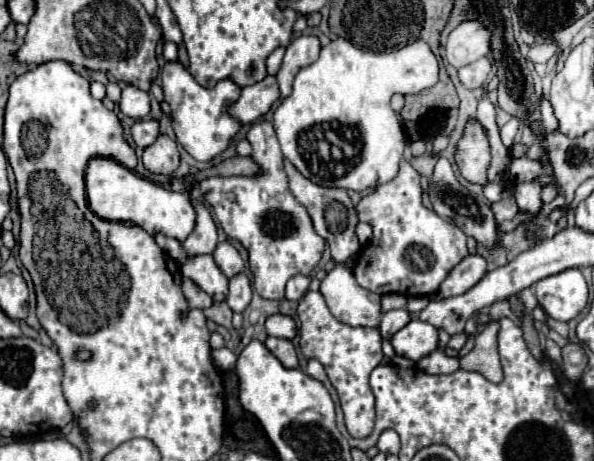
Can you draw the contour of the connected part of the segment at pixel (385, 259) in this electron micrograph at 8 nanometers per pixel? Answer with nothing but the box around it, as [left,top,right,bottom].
[353,160,469,296]

